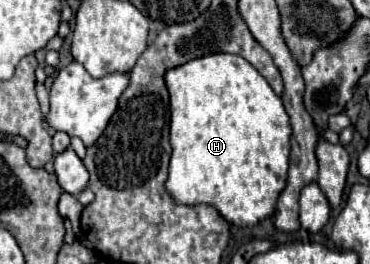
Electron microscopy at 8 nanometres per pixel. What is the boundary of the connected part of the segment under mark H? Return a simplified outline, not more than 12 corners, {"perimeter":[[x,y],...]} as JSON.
{"perimeter":[[244,57],[168,69],[176,203],[234,225],[288,177],[282,99]]}

